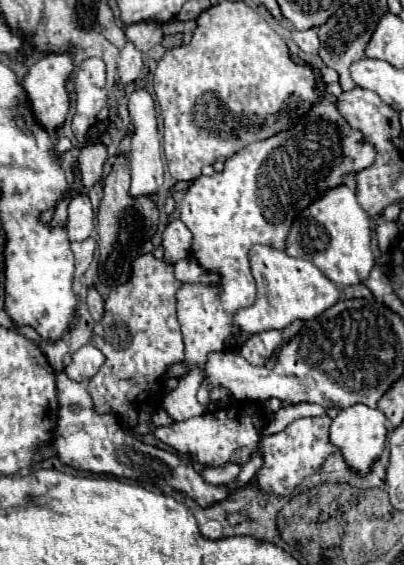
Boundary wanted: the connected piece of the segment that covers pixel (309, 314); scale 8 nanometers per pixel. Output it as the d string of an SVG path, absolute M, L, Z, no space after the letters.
M256 245L250 251L250 265L256 279L256 297L264 303L254 301L252 307L240 309L234 315L234 323L240 327L240 335L230 343L234 351L238 351L240 345L254 333L266 329L284 329L296 319L314 319L340 299L340 289L308 259L296 259L286 255L284 251Z

